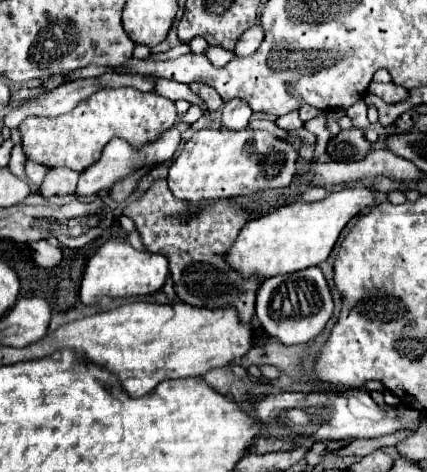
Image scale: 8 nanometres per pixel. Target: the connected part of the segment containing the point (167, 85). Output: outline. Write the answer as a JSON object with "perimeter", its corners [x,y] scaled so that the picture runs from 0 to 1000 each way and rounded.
{"perimeter":[[[370,167],[370,172],[365,172],[365,184],[361,184],[361,193],[365,193],[370,201],[379,201],[379,206],[393,206],[393,210],[403,210],[403,214],[436,210],[436,214],[445,214],[445,218],[459,218],[459,222],[468,222],[468,227],[482,235],[482,222],[478,222],[478,218],[464,210],[464,201],[454,201],[454,197],[445,193],[445,184],[440,184],[440,180],[431,180],[431,176],[412,176],[412,172]]]}

